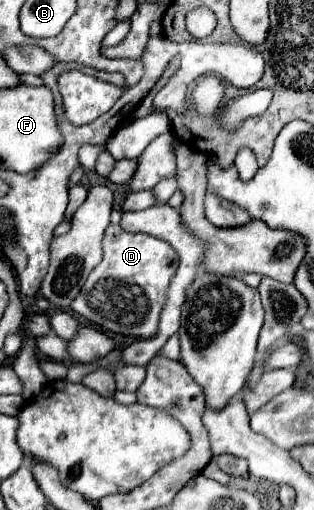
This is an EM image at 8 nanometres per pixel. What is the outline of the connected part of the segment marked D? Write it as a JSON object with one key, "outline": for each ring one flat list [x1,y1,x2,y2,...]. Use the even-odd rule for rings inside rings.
{"outline":[[109,225,103,237,103,261,91,271,71,309,101,329,147,339,157,333,159,313,167,299,167,287,179,265,177,251,147,233,129,233]]}

